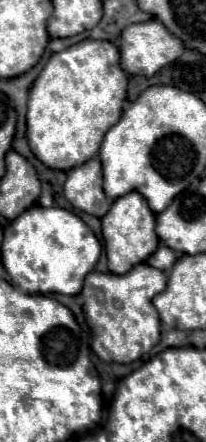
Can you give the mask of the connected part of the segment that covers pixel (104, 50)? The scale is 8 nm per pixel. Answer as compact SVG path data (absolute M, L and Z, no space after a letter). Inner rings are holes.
M82 40L50 56L30 88L28 144L36 158L54 170L72 170L98 154L102 136L122 114L128 74L120 68L120 52L106 40Z

